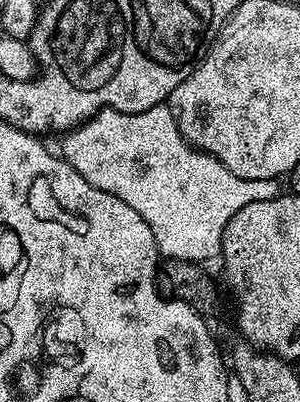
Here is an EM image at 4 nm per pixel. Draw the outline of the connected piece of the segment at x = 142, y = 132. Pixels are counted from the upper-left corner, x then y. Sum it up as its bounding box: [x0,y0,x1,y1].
[60,103,279,262]

